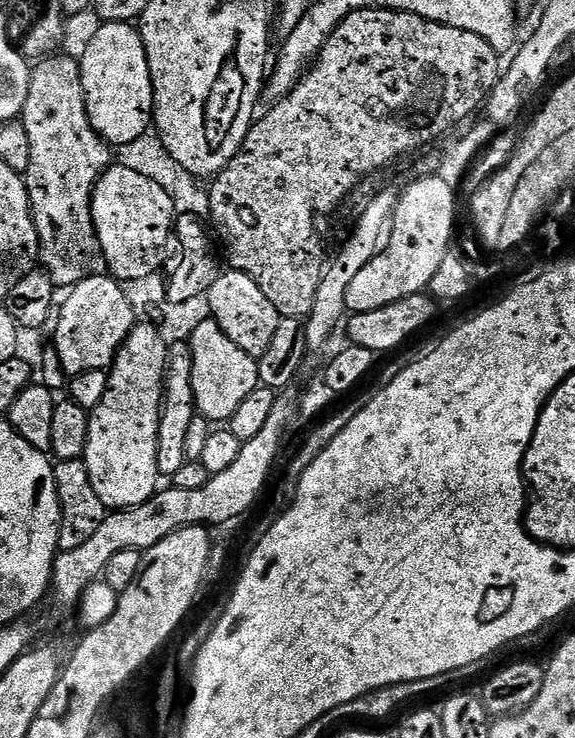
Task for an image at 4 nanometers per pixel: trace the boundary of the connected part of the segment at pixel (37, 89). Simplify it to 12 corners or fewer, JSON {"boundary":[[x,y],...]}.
{"boundary":[[35,61],[22,121],[39,263],[93,271],[92,187],[114,163],[80,61]]}

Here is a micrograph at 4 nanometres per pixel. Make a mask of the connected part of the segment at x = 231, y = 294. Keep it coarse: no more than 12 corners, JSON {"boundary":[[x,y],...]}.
{"boundary":[[221,271],[207,298],[234,346],[266,354],[282,318],[258,282]]}

